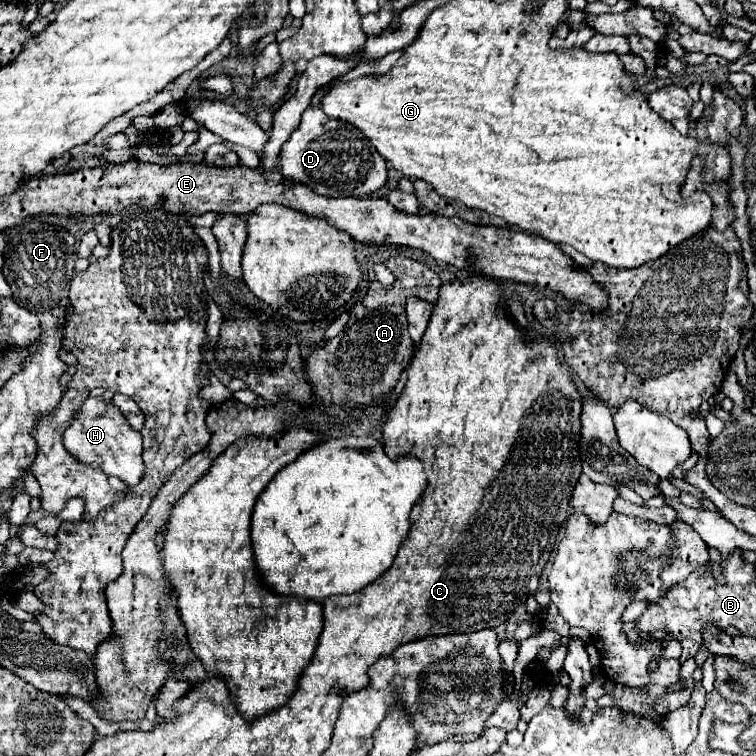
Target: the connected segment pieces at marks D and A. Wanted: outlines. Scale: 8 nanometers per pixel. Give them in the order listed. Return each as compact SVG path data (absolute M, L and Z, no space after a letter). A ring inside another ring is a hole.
M311 105L305 109L303 117L301 117L301 123L299 127L291 133L289 141L283 143L281 147L281 173L283 177L287 177L287 185L289 185L289 179L291 181L299 181L299 183L305 183L309 185L311 189L315 189L315 193L319 195L325 195L325 197L357 197L357 195L369 195L377 189L381 189L387 181L387 173L379 173L379 171L385 171L385 161L381 157L351 157L349 155L349 135L347 133L339 133L341 129L355 129L355 127L349 127L345 121L337 121L333 117L327 117L323 111L319 111L319 105ZM343 159L349 163L349 165L341 165Z
M393 257L385 265L395 273L395 285L385 289L379 281L373 281L367 295L355 305L355 319L351 319L335 339L315 345L307 359L307 373L315 395L325 403L371 405L377 395L393 389L405 369L405 363L409 363L413 355L413 341L407 331L405 313L407 299L439 297L441 281L425 263Z

